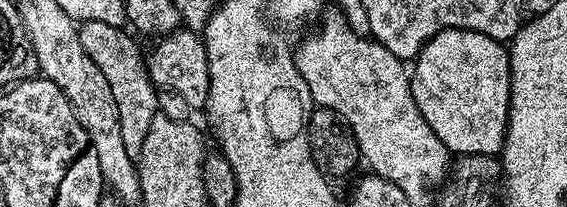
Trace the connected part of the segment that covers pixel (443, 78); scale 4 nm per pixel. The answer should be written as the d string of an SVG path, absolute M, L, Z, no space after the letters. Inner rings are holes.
M442 29L437 34L430 36L424 42L421 50L418 51L415 61L411 66L411 77L409 79L409 87L413 93L415 104L419 108L419 112L423 116L423 120L427 120L427 124L431 128L431 132L435 132L435 136L439 136L439 140L449 149L451 154L482 154L484 156L500 155L501 145L505 142L505 126L509 122L509 52L502 43L496 42L491 36L480 34L474 30L455 30Z

